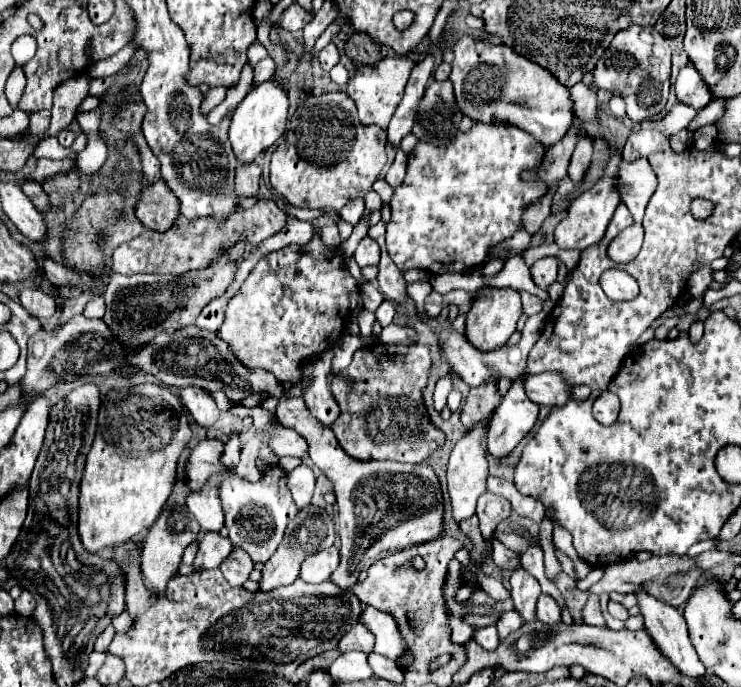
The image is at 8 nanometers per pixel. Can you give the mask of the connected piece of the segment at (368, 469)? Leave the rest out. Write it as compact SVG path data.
M282 399L278 421L298 431L308 441L308 455L316 467L334 483L336 505L340 511L340 565L332 581L342 589L352 589L364 565L370 565L380 551L404 549L436 539L442 531L442 491L428 465L408 465L396 461L358 461L344 453L330 427L324 427L304 405L304 399Z

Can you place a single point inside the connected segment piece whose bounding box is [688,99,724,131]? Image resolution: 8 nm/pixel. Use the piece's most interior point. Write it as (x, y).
(715, 107)

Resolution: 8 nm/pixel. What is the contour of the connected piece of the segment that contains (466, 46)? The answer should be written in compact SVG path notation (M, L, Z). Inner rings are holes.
M472 35L456 39L454 55L456 59L452 61L450 81L454 83L454 95L462 115L478 123L520 127L534 135L534 139L544 147L558 143L570 129L574 115L570 109L568 89L540 65L516 55L510 47L476 41Z

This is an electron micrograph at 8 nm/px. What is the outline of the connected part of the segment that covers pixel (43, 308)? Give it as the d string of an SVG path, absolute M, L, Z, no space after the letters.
M24 289L18 293L18 301L20 305L26 307L26 311L32 315L32 317L52 317L58 309L56 305L56 299L52 295L46 295L38 289Z

